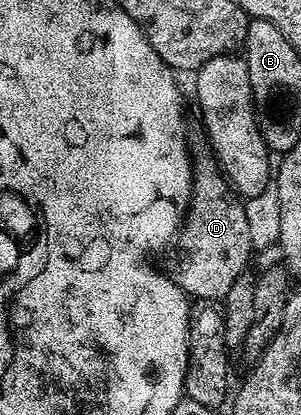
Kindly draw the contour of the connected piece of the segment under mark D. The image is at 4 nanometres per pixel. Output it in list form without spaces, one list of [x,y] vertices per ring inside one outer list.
[[[195,149],[192,154],[194,168],[194,187],[190,193],[190,201],[186,207],[185,219],[176,235],[178,259],[174,262],[172,277],[174,283],[191,299],[216,298],[225,299],[226,293],[236,284],[241,274],[247,273],[246,265],[250,262],[252,247],[248,236],[248,216],[243,199],[235,194],[234,187],[226,180],[217,160],[209,149]]]

